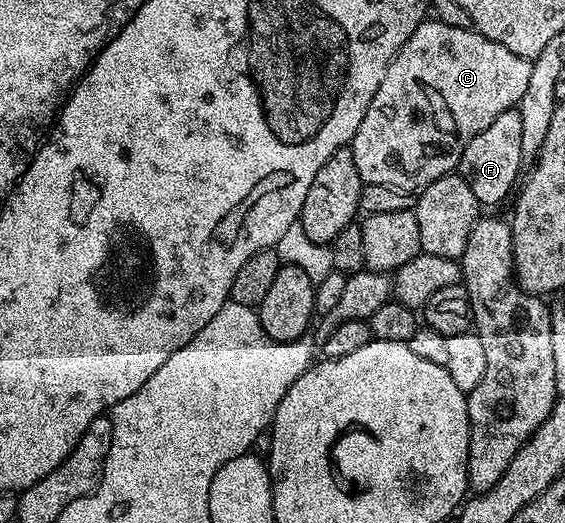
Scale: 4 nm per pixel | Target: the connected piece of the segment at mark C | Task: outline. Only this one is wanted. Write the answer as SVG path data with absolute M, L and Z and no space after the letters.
M435 21L420 23L390 61L386 77L382 77L382 85L378 85L378 93L374 93L370 109L366 109L366 117L362 117L362 125L358 125L358 133L352 138L350 146L361 184L377 183L412 191L427 187L438 177L453 174L468 142L500 114L520 104L530 82L531 68L529 60L510 53L506 45L490 41L490 37L472 27L458 29Z

